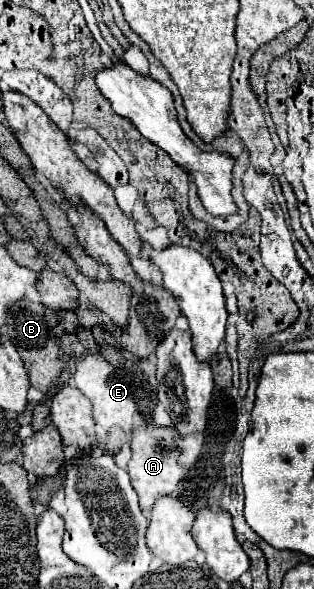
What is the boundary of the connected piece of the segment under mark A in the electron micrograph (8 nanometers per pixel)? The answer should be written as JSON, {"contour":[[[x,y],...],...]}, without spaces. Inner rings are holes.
{"contour":[[[143,424],[139,430],[133,432],[133,442],[131,442],[131,460],[127,464],[127,472],[131,476],[131,484],[139,494],[139,506],[141,510],[151,510],[155,500],[159,496],[171,494],[177,484],[183,478],[183,470],[177,464],[179,450],[175,448],[173,442],[173,432],[171,430],[153,430],[147,424]]]}

